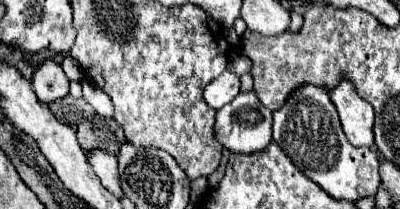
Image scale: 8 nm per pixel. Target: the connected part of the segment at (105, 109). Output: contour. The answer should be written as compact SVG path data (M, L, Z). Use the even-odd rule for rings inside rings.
M84 77L84 81L82 81L82 93L84 93L82 97L84 97L102 117L106 117L106 119L112 119L112 117L114 117L114 105L112 105L110 97L108 97L100 87L92 85L90 79L86 79L86 77Z

